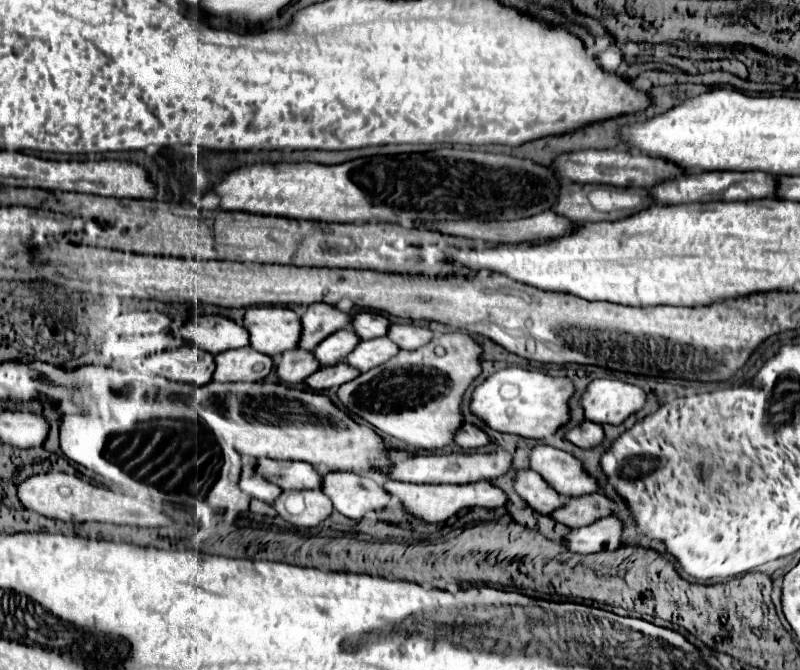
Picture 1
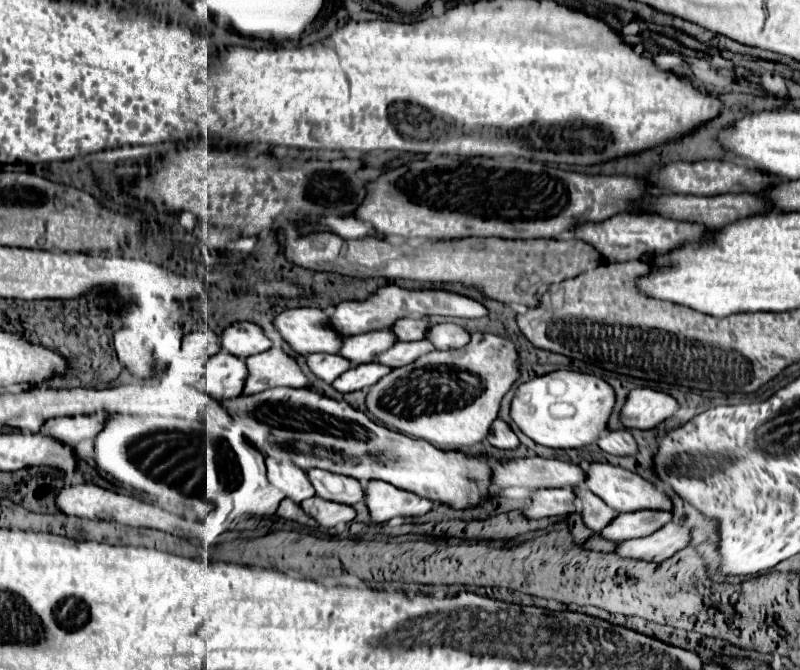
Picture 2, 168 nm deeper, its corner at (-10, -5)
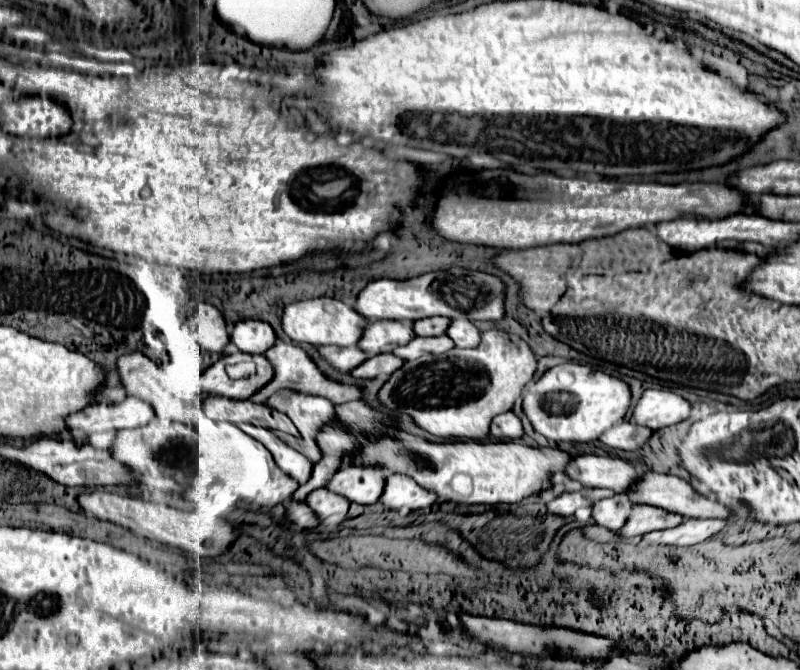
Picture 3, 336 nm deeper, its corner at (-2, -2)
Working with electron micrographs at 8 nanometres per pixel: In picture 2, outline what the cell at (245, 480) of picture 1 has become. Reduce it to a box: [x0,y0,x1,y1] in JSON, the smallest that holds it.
[266,458,314,502]

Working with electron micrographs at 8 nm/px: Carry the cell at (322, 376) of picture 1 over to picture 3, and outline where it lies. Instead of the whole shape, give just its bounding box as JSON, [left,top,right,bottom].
[352,353,404,379]

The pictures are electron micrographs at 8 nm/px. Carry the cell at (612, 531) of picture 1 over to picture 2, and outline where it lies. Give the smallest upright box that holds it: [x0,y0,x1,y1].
[614,522,688,562]

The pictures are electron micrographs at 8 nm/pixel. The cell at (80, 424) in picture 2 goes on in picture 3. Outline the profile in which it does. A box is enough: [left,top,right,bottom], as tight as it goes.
[66,397,154,455]

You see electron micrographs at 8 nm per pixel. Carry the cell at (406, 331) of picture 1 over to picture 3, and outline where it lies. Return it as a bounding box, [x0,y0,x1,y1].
[446,319,480,347]

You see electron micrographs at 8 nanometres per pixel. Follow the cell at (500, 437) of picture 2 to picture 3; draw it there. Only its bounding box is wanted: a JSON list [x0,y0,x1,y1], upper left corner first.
[490,411,524,441]

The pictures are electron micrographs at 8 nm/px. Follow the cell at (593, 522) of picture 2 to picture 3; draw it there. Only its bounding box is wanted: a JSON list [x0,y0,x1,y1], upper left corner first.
[592,495,632,531]

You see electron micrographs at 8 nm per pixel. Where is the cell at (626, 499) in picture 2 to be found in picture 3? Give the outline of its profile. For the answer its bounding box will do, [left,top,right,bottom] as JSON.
[628,471,732,519]

